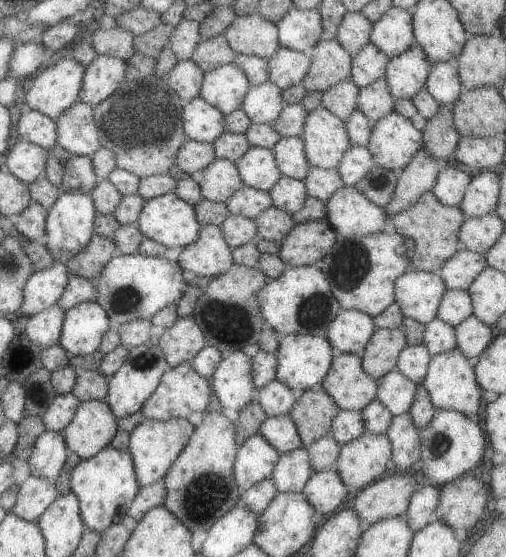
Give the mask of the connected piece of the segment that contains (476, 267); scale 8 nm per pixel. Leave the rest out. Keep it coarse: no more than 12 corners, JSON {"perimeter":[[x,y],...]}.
{"perimeter":[[459,247],[435,272],[445,289],[465,291],[487,266]]}

